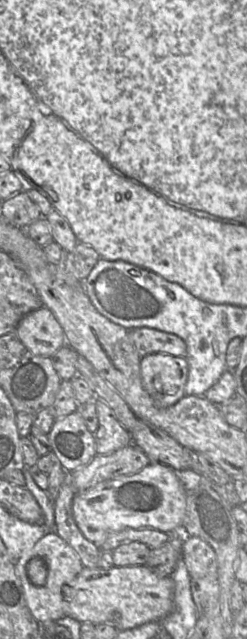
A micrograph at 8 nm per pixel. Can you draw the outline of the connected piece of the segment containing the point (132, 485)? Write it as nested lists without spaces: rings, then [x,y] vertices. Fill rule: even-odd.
[[[152,462],[138,473],[103,481],[76,492],[72,501],[74,520],[86,539],[100,543],[107,535],[126,528],[153,528],[176,534],[183,527],[187,490],[176,470],[160,462]]]

